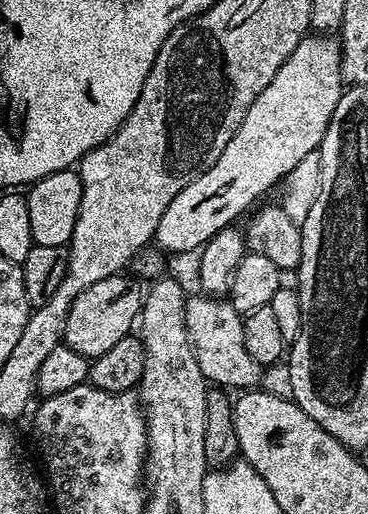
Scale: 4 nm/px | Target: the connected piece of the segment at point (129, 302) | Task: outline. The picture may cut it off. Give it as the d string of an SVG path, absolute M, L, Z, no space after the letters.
M124 273L112 274L75 296L71 312L67 312L64 345L92 360L103 356L103 352L108 352L118 340L130 337L141 312L143 290L136 286L138 283L132 277L125 277Z

